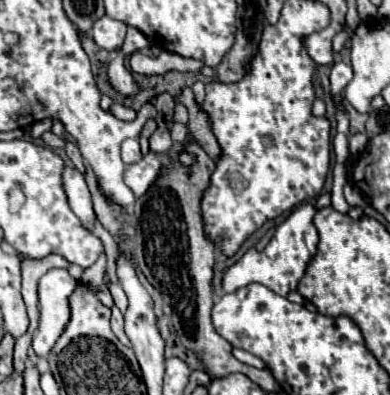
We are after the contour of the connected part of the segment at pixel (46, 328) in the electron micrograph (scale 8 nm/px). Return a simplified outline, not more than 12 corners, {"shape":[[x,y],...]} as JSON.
{"shape":[[51,268],[39,280],[33,352],[45,358],[69,320],[77,280]]}

